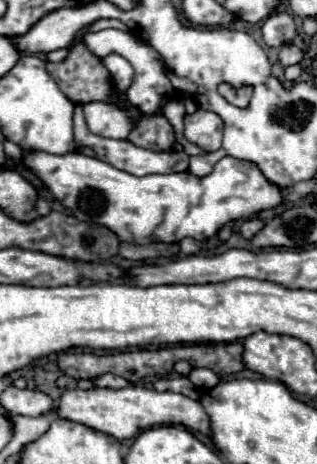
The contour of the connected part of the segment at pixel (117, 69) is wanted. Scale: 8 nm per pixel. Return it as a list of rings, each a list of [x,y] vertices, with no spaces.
[[[109,54],[103,60],[113,76],[113,84],[117,86],[117,90],[121,92],[121,98],[125,100],[125,90],[129,88],[131,80],[133,80],[133,66],[119,54]]]

